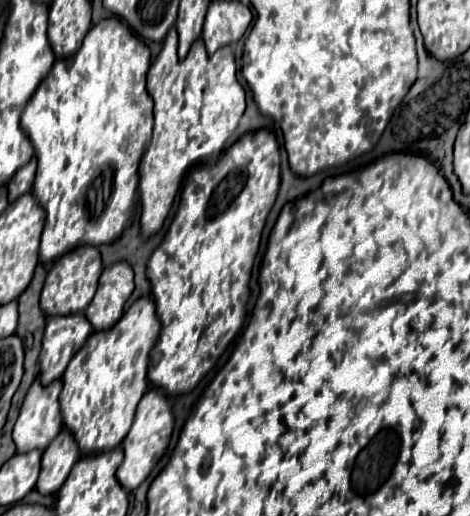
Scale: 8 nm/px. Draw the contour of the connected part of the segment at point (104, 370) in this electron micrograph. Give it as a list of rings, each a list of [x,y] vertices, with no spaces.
[[[143,296],[129,306],[113,328],[93,332],[71,358],[63,374],[59,402],[63,422],[75,434],[81,454],[113,450],[127,436],[135,418],[135,408],[147,392],[149,352],[159,338],[159,330],[155,302]]]

